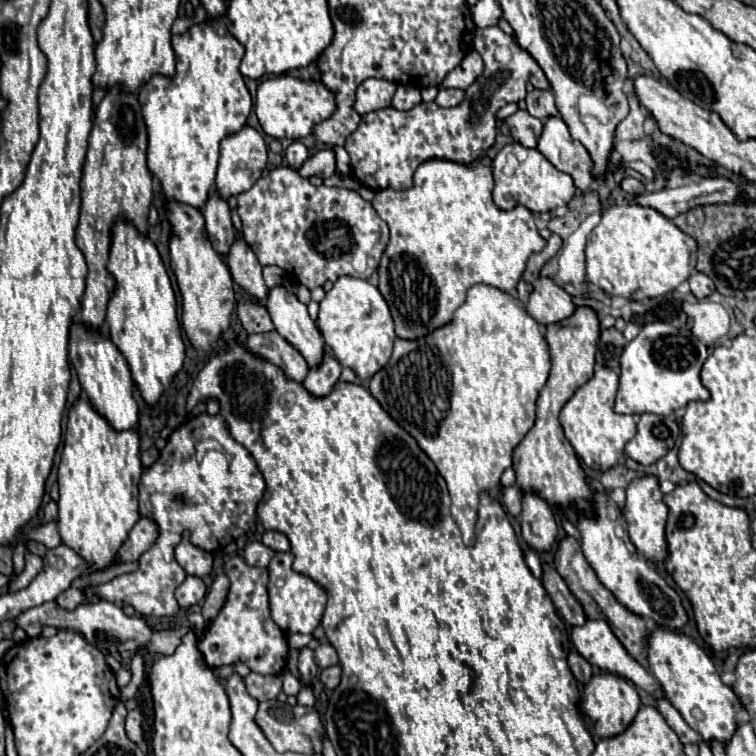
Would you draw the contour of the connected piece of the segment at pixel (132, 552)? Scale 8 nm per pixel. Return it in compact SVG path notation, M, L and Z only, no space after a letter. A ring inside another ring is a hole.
M141 517L135 527L129 531L127 543L123 543L119 557L121 561L135 561L141 553L145 553L155 539L159 537L159 527L151 517Z

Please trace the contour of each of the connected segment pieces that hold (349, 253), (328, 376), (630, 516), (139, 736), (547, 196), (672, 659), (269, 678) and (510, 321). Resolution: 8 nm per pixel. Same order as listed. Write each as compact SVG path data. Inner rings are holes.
M277 167L269 175L261 177L249 191L237 197L237 213L243 223L243 235L247 245L257 255L259 263L277 265L291 273L301 285L313 289L325 281L337 281L343 275L369 279L377 267L385 243L389 241L387 223L379 219L369 201L361 199L351 189L311 185L309 179L297 175L291 167ZM359 225L371 225L371 231L379 233L367 257L367 269L357 271L353 267L355 231Z
M327 353L323 359L323 365L319 369L309 369L309 375L303 381L303 387L313 397L327 397L327 395L331 395L335 383L339 381L339 375L341 375L339 361Z
M645 475L637 477L627 487L627 503L623 507L623 517L627 521L627 531L641 555L649 561L663 561L667 557L665 545L665 521L667 521L667 505L663 503L663 493L659 489L659 477Z
M139 709L129 711L125 731L127 731L127 737L129 737L133 743L143 745L143 727L141 727L141 711L139 711Z
M519 143L505 145L497 153L497 157L493 159L493 177L495 177L493 201L499 209L505 211L523 205L533 213L545 213L559 205L569 203L575 195L575 185L569 175L557 171L537 149L527 149Z
M657 627L647 637L647 667L661 683L671 705L681 713L687 725L701 735L707 745L711 745L711 741L719 741L721 745L727 745L731 741L739 727L737 713L745 707L735 691L719 679L713 661L699 645L695 645L683 633L663 631L661 627Z
M249 673L245 679L247 693L255 697L257 701L267 701L275 699L281 693L281 677L279 675L259 675L259 673Z
M483 283L471 287L467 291L467 299L465 303L455 311L455 319L447 325L441 327L439 331L435 331L435 335L429 335L427 339L419 339L419 341L405 341L405 339L397 339L395 341L395 349L393 355L387 363L387 367L383 367L383 371L375 373L369 379L369 391L371 395L379 401L379 405L391 415L393 421L397 421L421 447L421 451L435 463L439 475L445 479L449 495L451 495L451 515L457 521L461 533L463 533L463 543L465 545L475 545L477 535L475 535L475 523L477 523L477 507L479 507L479 497L483 493L491 493L497 485L499 479L503 475L505 469L511 467L511 457L513 457L513 449L523 441L523 437L527 435L527 431L535 425L535 401L539 391L543 389L547 375L551 371L551 361L549 361L549 351L547 351L547 341L543 339L541 331L539 331L539 323L529 317L523 309L519 309L517 299L505 291L499 291L495 287L487 287Z

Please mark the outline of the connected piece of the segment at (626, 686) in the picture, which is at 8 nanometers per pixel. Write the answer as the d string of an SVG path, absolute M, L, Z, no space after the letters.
M611 673L595 675L591 679L591 683L585 685L585 691L583 691L583 697L581 697L583 713L587 715L595 735L603 737L603 739L623 733L631 725L631 721L635 719L639 707L641 707L641 699L637 695L637 689L631 683L627 683L627 679L611 675Z

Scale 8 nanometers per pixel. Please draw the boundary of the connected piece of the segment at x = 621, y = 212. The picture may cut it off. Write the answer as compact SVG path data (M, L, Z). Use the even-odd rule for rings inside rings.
M613 205L603 213L601 223L591 231L587 239L585 283L597 285L609 297L625 297L631 301L653 299L675 291L683 281L689 279L689 275L695 271L695 253L697 241L691 235L683 233L679 227L675 227L673 221L659 211L641 205Z

